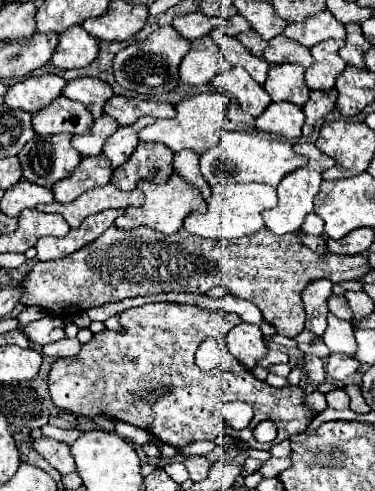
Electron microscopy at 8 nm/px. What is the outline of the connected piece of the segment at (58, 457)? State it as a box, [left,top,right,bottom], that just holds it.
[33,438,75,474]

